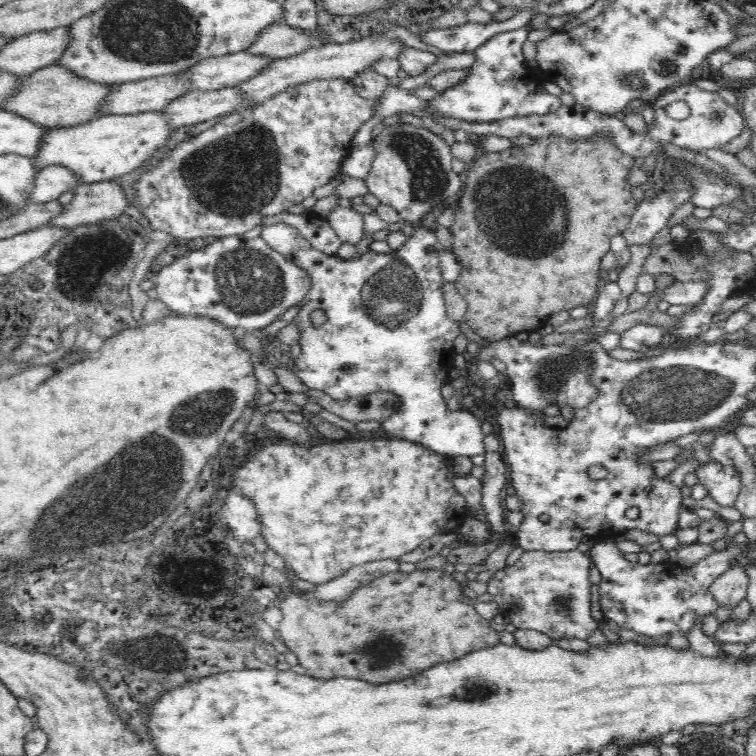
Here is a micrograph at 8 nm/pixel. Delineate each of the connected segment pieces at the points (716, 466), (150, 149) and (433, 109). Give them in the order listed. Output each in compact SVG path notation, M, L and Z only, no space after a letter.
M716 461L701 463L694 473L720 506L734 506L742 490L741 476L733 466L724 466Z
M161 111L102 115L79 126L47 128L40 151L32 160L39 169L66 166L80 182L110 181L150 164L160 150L168 148L166 142L175 131Z
M531 27L510 32L500 32L474 50L475 61L468 76L456 86L446 88L439 96L426 103L427 118L452 117L469 124L493 123L510 117L545 115L560 108L560 97L548 93L536 78L530 75L522 44L526 42Z

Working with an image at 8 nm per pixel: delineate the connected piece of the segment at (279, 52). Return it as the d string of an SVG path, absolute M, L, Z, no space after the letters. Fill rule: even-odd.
M276 23L260 30L254 44L246 46L248 53L272 58L286 58L294 54L302 54L308 48L326 45L328 39L317 29L312 33L308 29L298 29L288 23Z

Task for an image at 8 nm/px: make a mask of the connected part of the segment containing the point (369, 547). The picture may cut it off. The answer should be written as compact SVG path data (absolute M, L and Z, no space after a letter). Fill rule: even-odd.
M379 437L378 440L341 440L332 444L322 444L322 446L312 446L306 448L304 445L280 440L268 443L267 441L256 448L254 454L244 460L243 465L238 467L231 478L233 482L228 486L229 490L236 490L249 498L256 507L259 521L261 522L261 534L267 546L271 548L280 558L284 559L287 572L292 578L300 578L313 582L315 586L330 582L333 578L338 578L341 574L348 572L354 566L374 562L374 560L397 560L402 554L408 554L418 548L424 540L432 538L434 534L444 534L445 532L455 532L462 526L462 522L467 518L467 503L463 501L461 494L454 488L450 477L453 473L449 465L450 457L437 453L436 451L398 437Z

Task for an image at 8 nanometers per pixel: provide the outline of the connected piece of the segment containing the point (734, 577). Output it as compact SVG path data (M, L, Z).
M735 562L711 584L710 591L719 606L736 607L747 596L748 573Z

